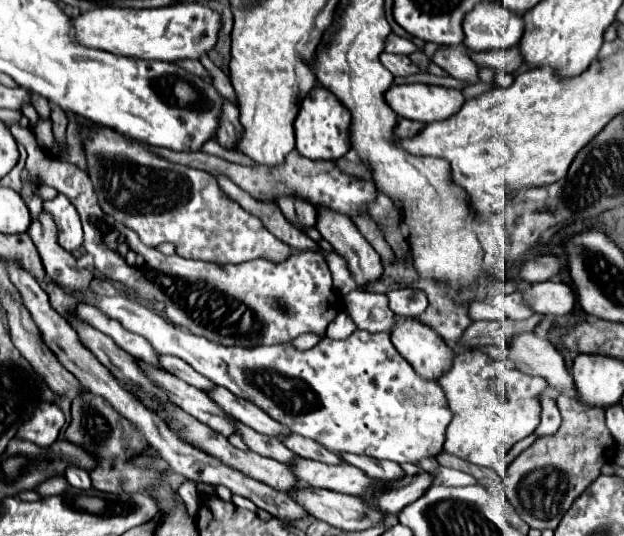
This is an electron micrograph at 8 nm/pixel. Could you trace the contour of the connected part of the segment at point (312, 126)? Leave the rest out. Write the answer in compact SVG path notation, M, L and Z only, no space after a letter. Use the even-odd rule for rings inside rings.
M315 88L301 102L299 116L295 120L295 136L297 150L309 160L337 160L351 150L351 116L349 110L337 100L333 92L327 88Z

